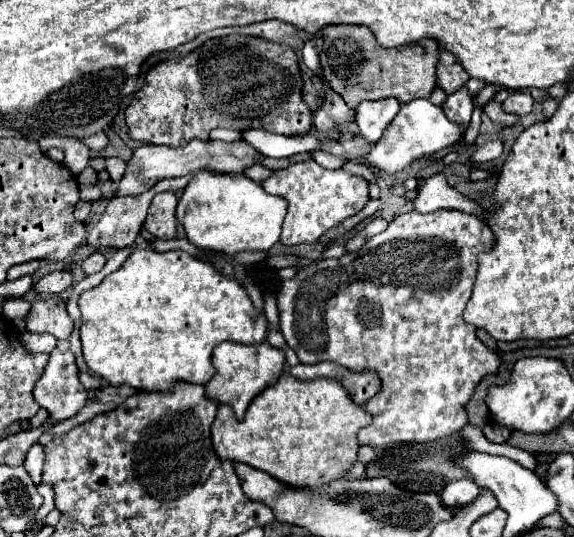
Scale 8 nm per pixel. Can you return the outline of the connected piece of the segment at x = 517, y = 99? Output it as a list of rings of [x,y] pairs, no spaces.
[[[513,93],[503,103],[503,109],[517,115],[527,115],[533,111],[533,97],[529,93]]]

